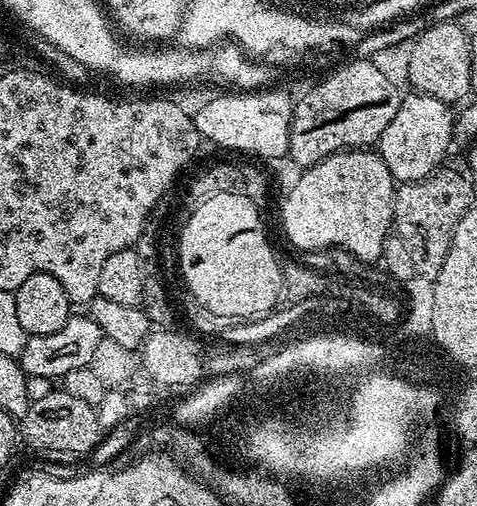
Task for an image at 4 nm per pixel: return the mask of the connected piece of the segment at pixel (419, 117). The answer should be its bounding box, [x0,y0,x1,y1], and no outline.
[377,93,455,183]

